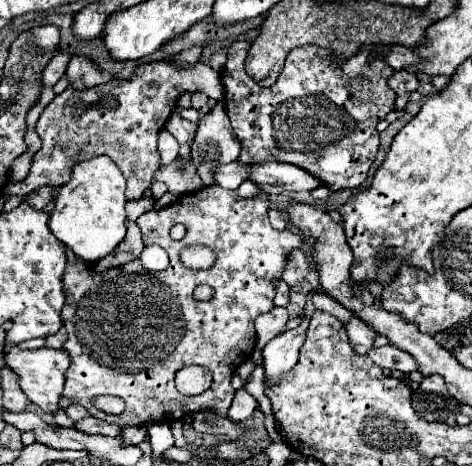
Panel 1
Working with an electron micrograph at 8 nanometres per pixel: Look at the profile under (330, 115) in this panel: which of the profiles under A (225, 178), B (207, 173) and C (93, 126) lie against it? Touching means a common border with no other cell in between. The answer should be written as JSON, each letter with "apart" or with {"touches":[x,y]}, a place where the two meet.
{"A":{"touches":[244,162]},"B":{"touches":[235,136]},"C":{"touches":[222,85]}}

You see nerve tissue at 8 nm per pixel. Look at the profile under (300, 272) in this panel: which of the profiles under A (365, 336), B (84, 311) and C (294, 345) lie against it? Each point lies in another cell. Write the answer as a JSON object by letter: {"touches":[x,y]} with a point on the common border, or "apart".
{"A":"apart","B":{"touches":[288,260]},"C":"apart"}

